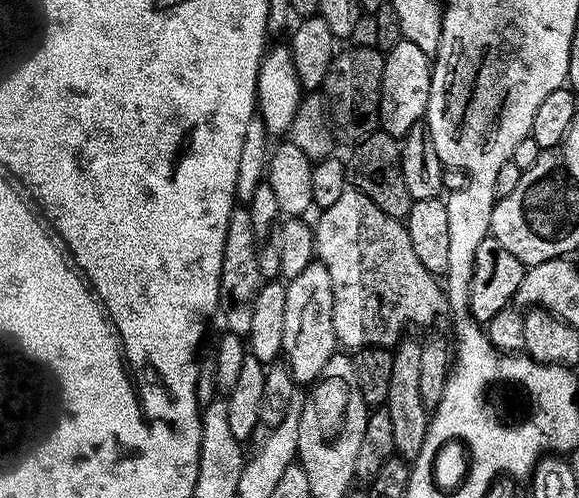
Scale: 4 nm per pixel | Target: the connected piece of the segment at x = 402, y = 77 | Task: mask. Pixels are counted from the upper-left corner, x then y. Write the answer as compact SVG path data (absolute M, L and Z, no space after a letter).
M402 39L393 49L387 50L380 84L379 128L391 137L403 139L410 127L421 124L428 111L431 82L432 61L415 43Z

